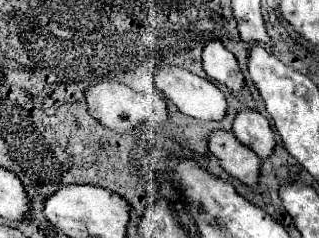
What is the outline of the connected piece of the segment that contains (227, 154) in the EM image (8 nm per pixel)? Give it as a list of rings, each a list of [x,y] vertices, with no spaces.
[[[213,132],[209,138],[209,150],[231,178],[237,178],[249,188],[257,188],[261,160],[253,150],[243,146],[233,134]]]

